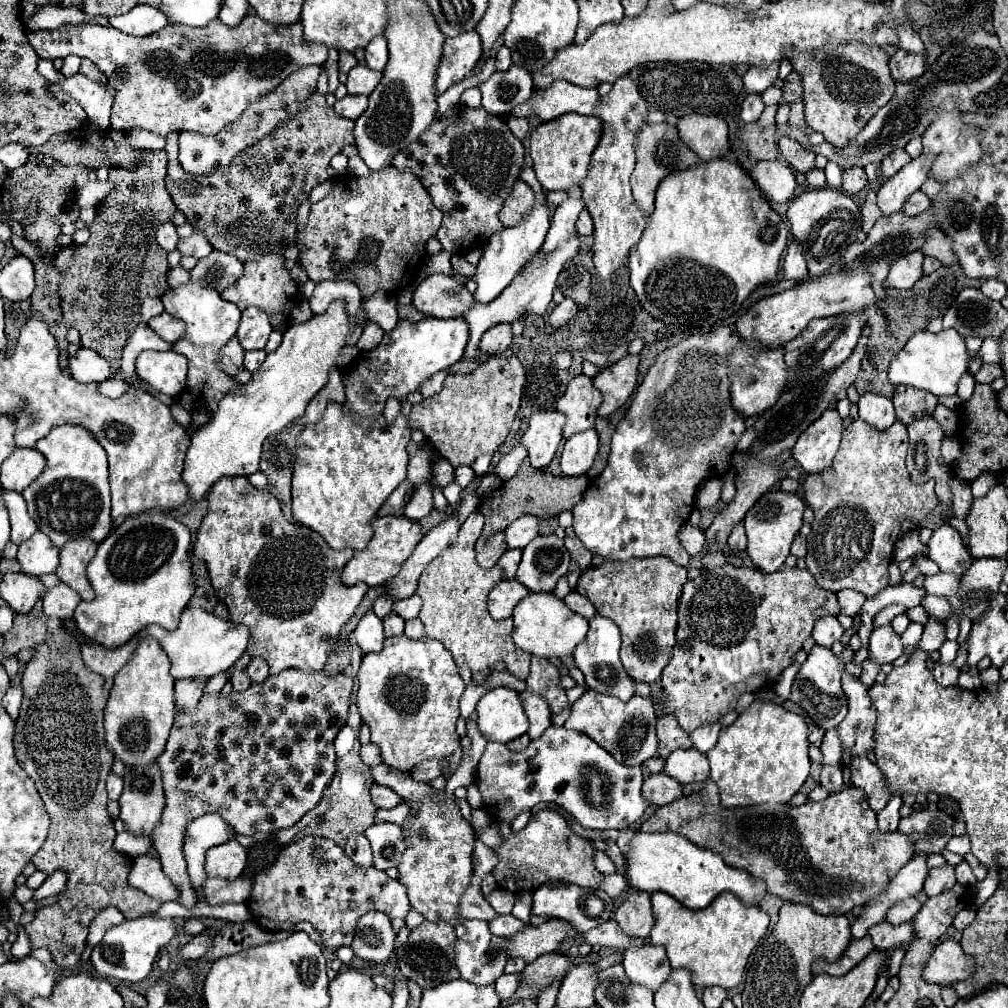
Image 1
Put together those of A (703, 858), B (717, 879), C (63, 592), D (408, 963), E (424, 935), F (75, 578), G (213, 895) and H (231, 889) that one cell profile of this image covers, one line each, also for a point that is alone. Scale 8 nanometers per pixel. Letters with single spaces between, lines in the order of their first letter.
A B
C
D E
F
G H

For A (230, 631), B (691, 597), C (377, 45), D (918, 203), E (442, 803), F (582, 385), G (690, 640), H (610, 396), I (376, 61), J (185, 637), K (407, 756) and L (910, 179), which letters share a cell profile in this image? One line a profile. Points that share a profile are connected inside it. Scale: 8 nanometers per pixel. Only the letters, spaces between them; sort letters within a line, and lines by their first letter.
A J
B G
C I
D
E
F
H
K
L

